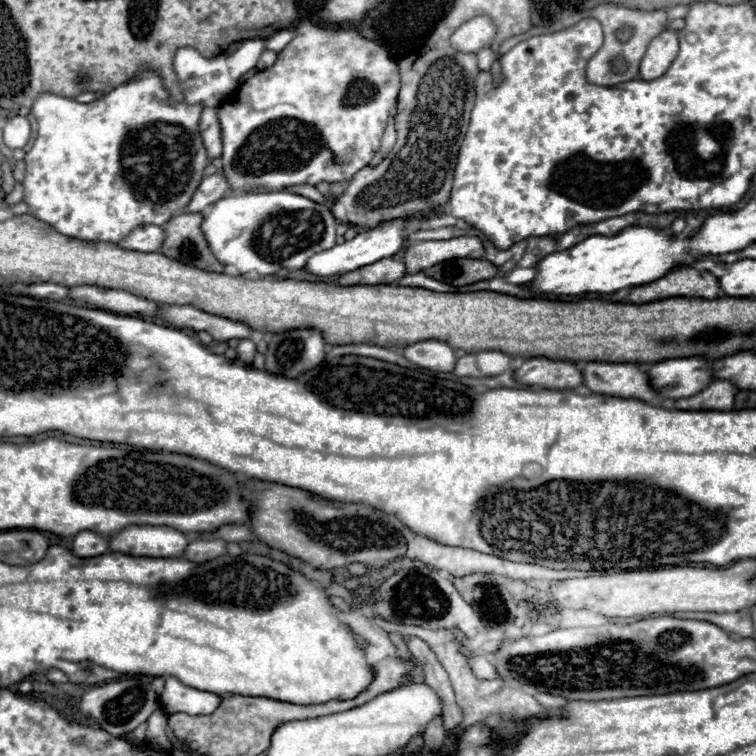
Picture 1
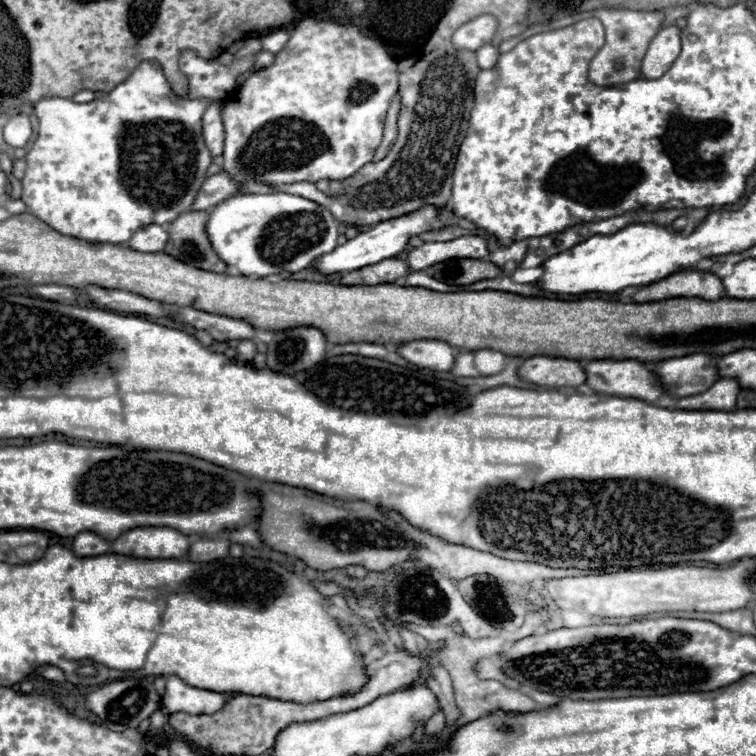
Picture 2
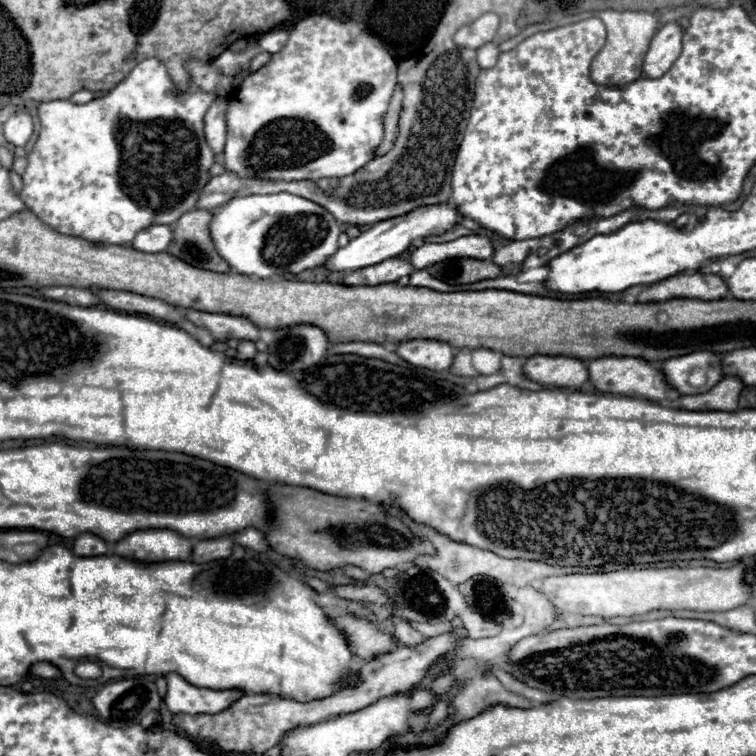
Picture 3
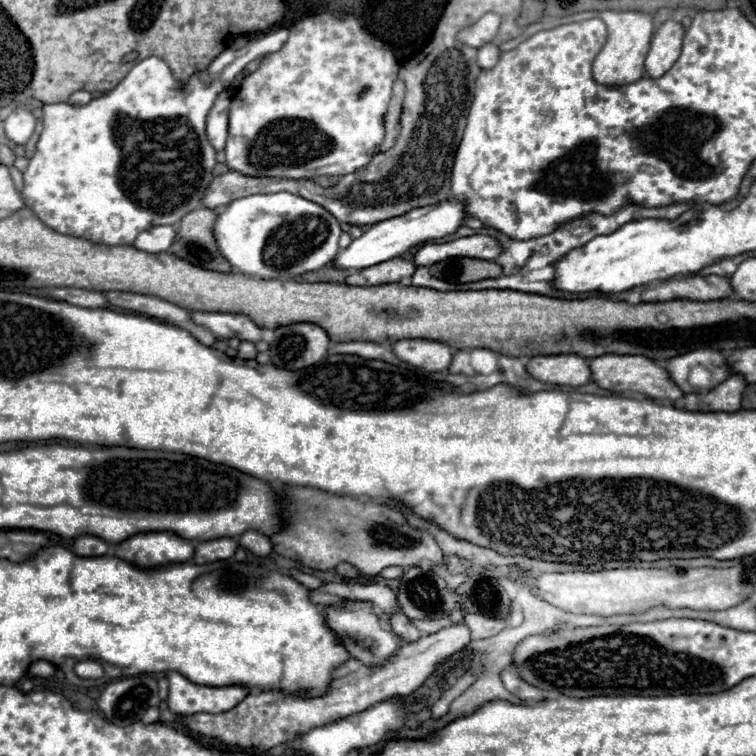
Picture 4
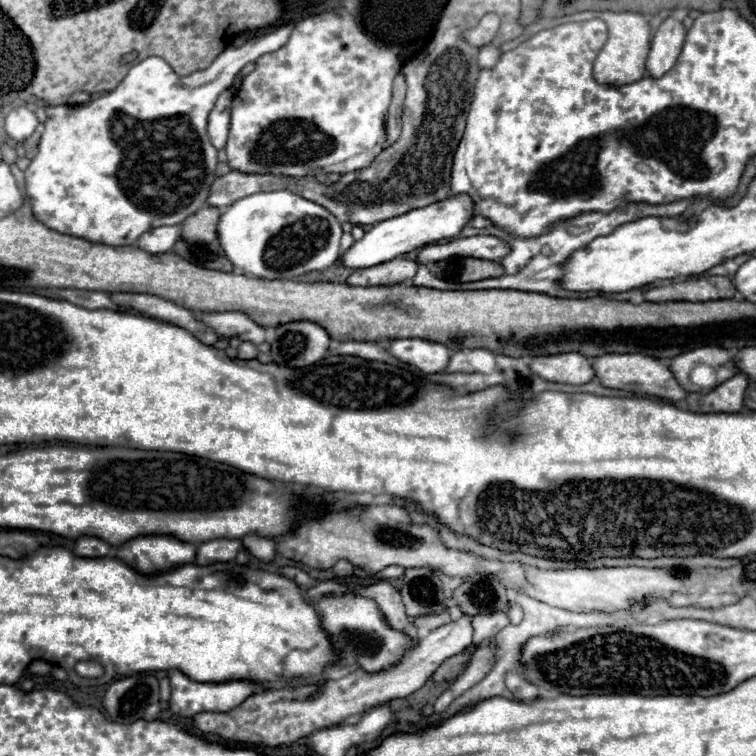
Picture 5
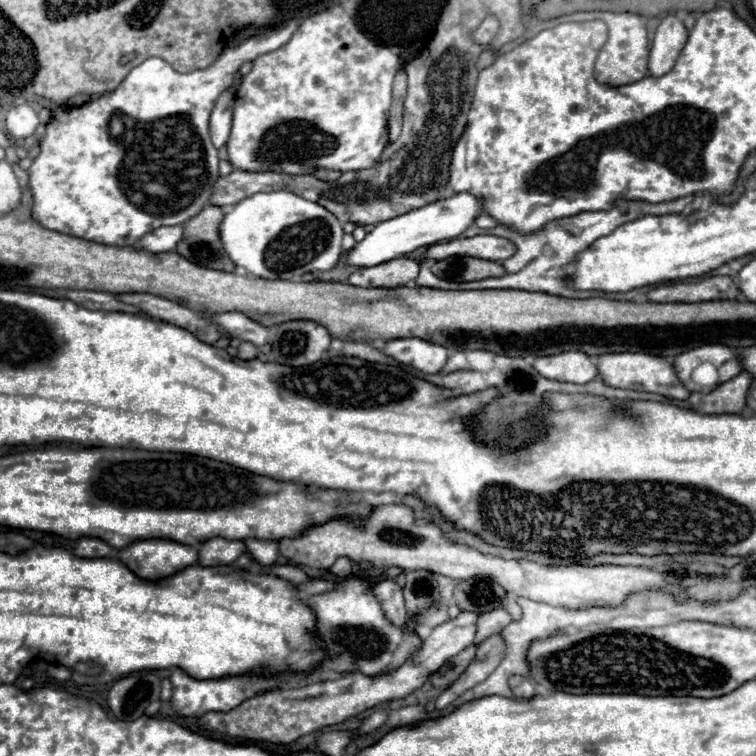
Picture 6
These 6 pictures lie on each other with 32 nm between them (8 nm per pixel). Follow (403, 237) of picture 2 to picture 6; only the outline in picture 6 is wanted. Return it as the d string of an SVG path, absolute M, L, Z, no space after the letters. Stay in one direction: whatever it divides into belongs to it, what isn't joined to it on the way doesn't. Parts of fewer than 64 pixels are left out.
M468 192L454 194L450 198L432 202L428 206L424 206L424 208L418 208L418 210L406 212L402 216L396 216L392 220L376 224L374 232L370 230L364 240L356 242L356 246L352 250L348 250L346 264L348 266L356 266L356 268L376 266L376 264L394 260L398 256L410 254L410 252L414 252L420 246L430 246L430 244L436 244L440 240L456 238L456 236L460 236L476 220L478 214L480 214L480 204Z

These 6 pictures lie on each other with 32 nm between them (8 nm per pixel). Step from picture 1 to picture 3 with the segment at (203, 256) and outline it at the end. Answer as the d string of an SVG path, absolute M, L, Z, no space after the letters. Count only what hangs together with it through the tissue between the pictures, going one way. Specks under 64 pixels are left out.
M192 210L180 216L172 228L172 244L168 244L166 252L204 270L212 272L228 272L228 264L216 252L208 224L212 214L208 210Z

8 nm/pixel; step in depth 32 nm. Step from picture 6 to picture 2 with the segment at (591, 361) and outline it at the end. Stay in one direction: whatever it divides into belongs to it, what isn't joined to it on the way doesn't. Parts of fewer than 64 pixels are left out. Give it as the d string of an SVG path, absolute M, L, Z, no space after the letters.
M534 356L518 368L520 378L528 384L546 388L578 388L586 382L586 374L576 360Z

